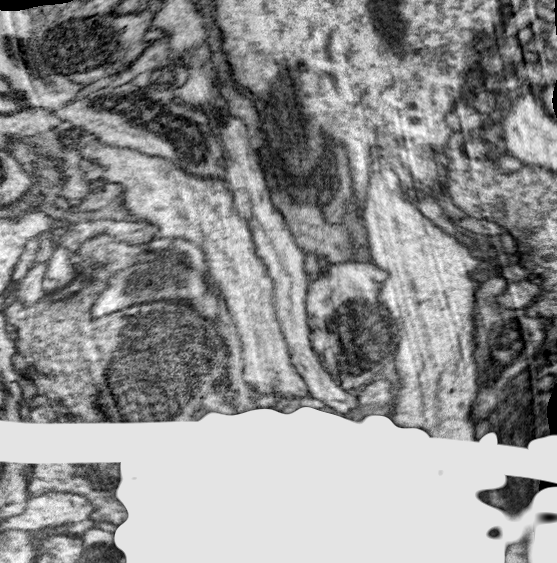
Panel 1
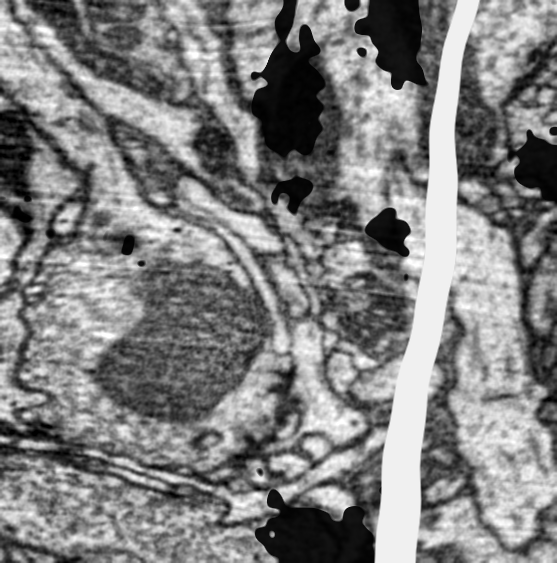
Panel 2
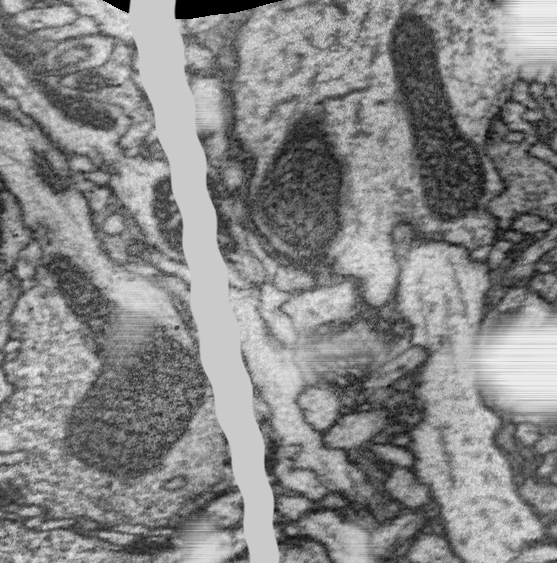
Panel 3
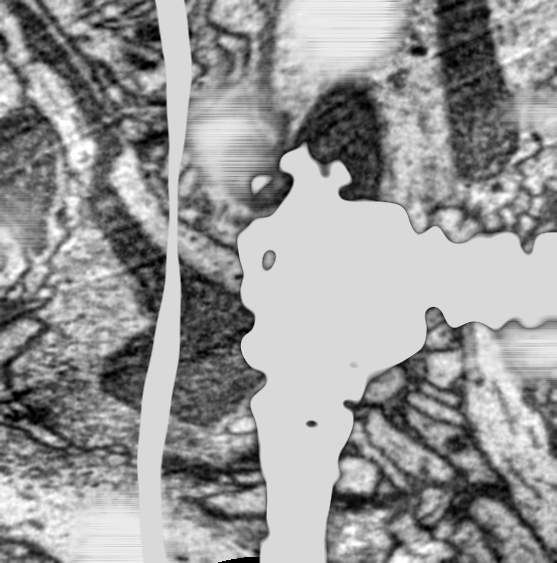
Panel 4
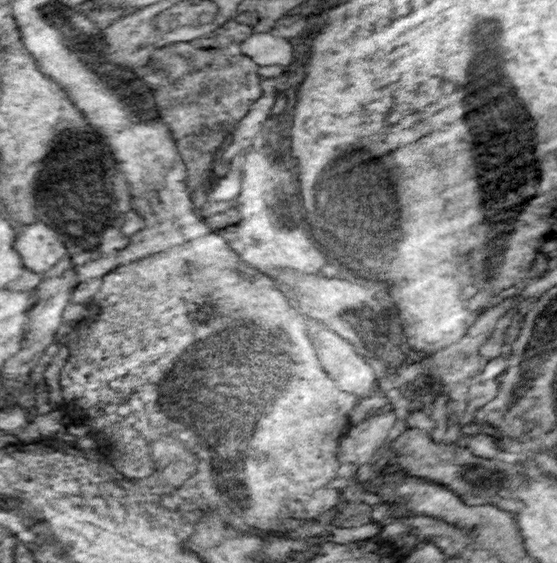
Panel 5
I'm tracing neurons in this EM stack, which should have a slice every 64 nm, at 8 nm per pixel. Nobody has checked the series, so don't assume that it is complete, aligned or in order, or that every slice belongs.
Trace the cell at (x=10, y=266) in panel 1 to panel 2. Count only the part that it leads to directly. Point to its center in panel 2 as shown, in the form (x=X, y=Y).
(x=0, y=234)

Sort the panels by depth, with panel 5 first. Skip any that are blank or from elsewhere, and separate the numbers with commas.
5, 4, 3, 2, 1

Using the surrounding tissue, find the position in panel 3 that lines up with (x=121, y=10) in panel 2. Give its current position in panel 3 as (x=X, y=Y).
(x=83, y=54)

